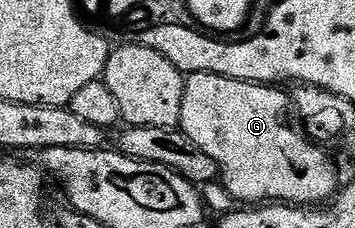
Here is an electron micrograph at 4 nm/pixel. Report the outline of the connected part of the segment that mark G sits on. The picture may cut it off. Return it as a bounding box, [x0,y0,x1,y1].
[181,73,338,207]

